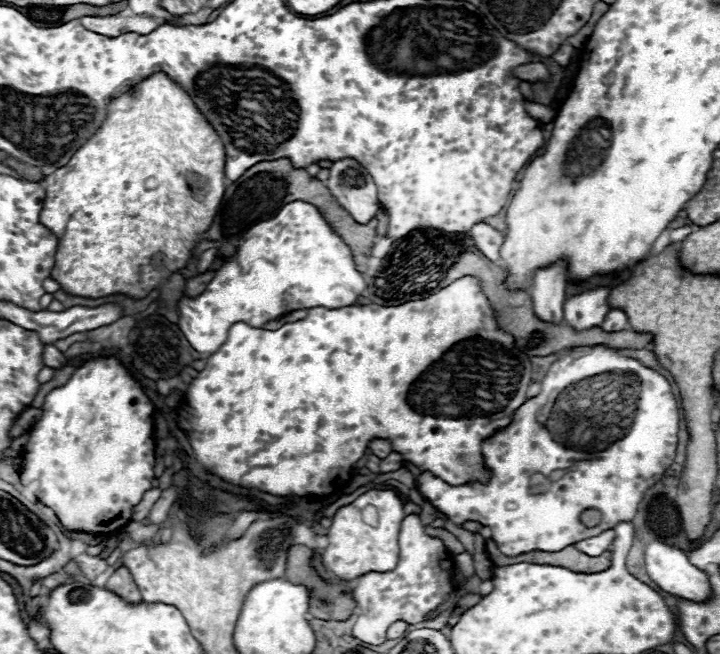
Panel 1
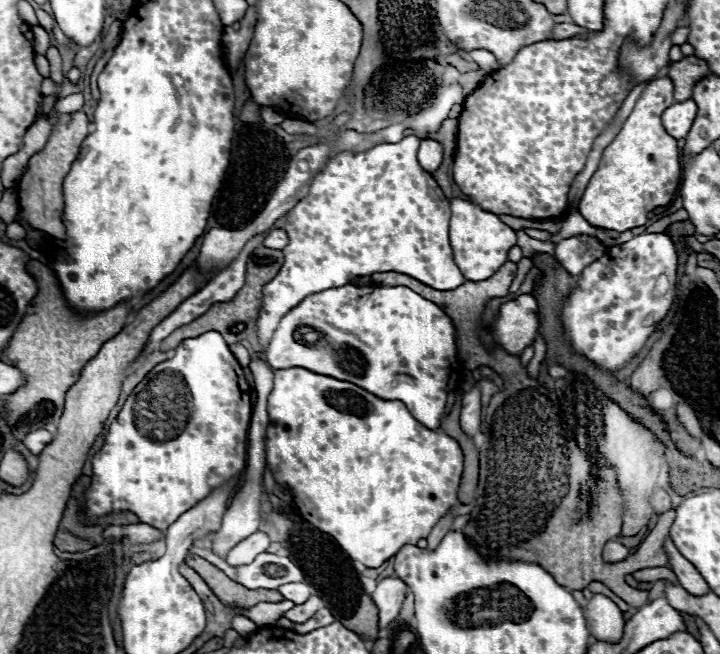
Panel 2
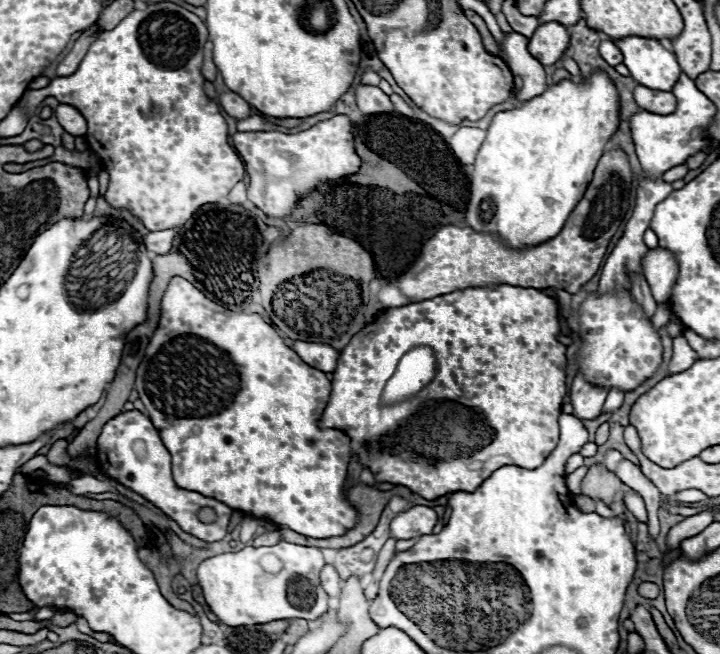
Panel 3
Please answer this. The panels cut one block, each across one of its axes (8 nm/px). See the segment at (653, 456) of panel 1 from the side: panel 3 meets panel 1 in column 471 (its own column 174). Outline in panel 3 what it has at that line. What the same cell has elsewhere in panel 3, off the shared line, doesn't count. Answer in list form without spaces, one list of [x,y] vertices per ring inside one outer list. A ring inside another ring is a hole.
[[[138,410],[122,412],[116,418],[112,418],[110,422],[106,422],[102,434],[98,436],[98,462],[100,462],[100,468],[110,478],[118,480],[120,484],[128,486],[130,490],[134,490],[136,494],[140,494],[142,498],[152,502],[156,508],[160,508],[164,514],[168,514],[172,520],[176,520],[184,532],[188,532],[200,540],[206,540],[206,542],[216,542],[226,536],[232,508],[228,508],[226,504],[222,504],[214,498],[198,496],[196,492],[178,488],[174,484],[172,472],[170,472],[170,452],[162,444],[158,430],[152,426],[150,418],[146,418],[142,412],[138,412]],[[136,440],[142,440],[146,444],[146,458],[144,460],[138,460],[136,452],[132,450],[132,444]],[[200,508],[214,508],[218,514],[218,520],[214,524],[202,524],[198,520]]]

